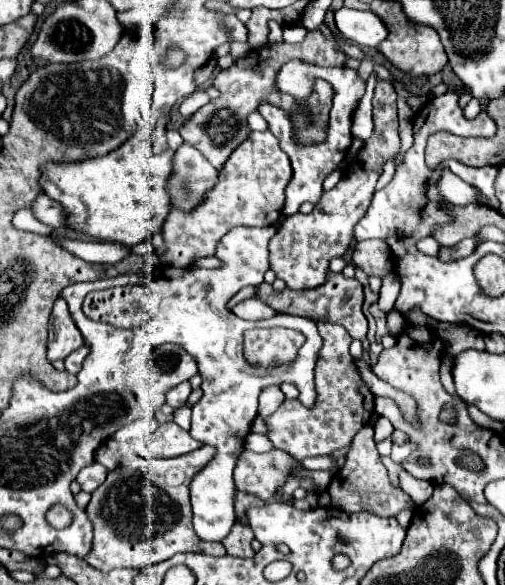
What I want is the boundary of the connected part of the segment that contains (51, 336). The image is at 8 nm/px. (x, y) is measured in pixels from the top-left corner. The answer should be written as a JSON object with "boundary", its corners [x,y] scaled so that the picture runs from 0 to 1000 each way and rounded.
{"boundary":[[[123,509],[107,516],[99,557],[95,557],[95,619],[111,619],[131,612],[154,591],[162,591],[162,571],[139,544],[139,533]]]}

